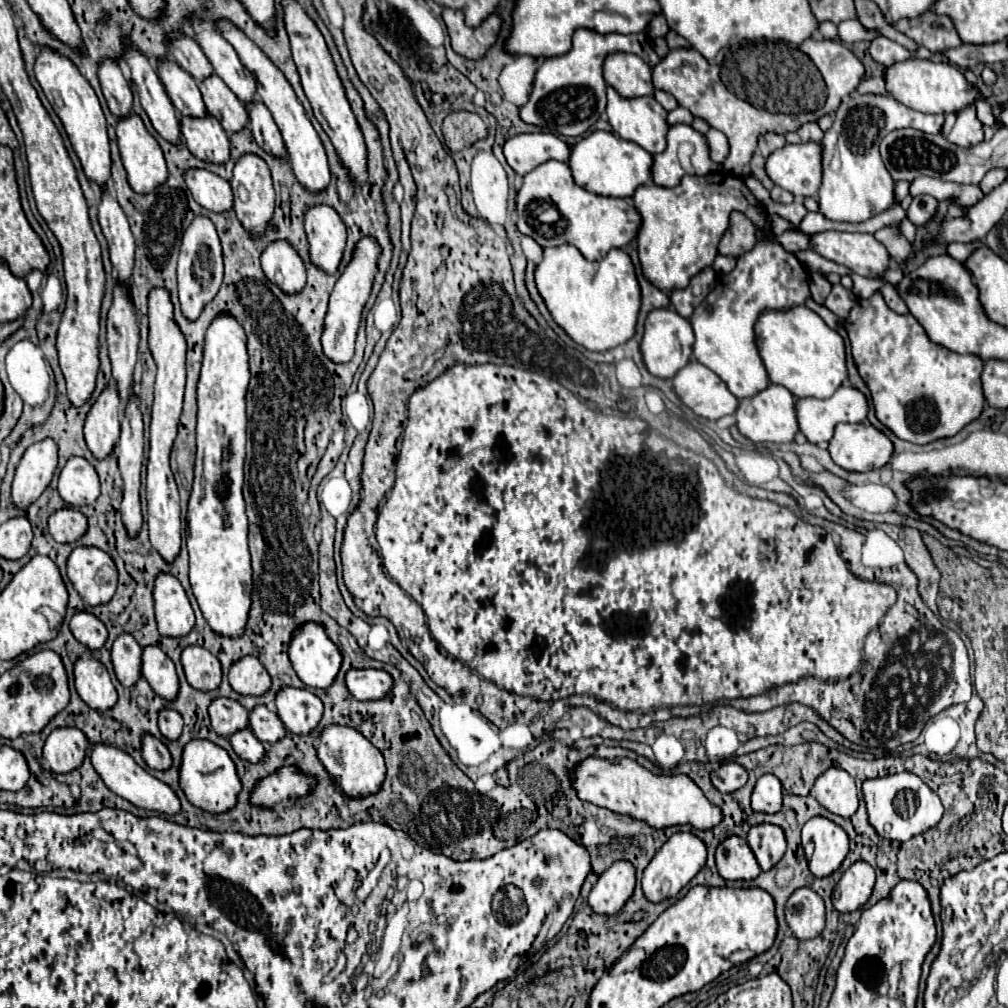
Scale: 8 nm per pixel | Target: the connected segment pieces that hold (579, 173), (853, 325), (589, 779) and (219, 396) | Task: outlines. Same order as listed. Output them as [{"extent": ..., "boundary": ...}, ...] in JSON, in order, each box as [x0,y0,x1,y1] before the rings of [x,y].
[{"extent":[568,132,652,198],"boundary":[[[592,132],[584,140],[580,140],[570,154],[568,166],[572,168],[574,182],[584,190],[600,196],[618,196],[630,198],[636,188],[644,186],[652,180],[652,154],[640,148],[634,142],[622,140],[612,132]]]},{"extent":[844,292,986,444],"boundary":[[[876,292],[866,300],[858,298],[850,316],[844,320],[844,328],[850,338],[852,356],[858,366],[858,372],[872,392],[876,416],[898,438],[914,444],[928,444],[940,438],[956,436],[966,424],[970,424],[980,416],[986,402],[982,392],[982,382],[980,382],[984,362],[978,356],[956,354],[940,344],[934,344],[912,314],[902,316],[892,312],[886,306],[880,292]]]},{"extent":[572,756,722,830],"boundary":[[[592,756],[580,762],[572,770],[572,774],[574,774],[574,788],[582,800],[648,822],[652,828],[690,824],[700,830],[708,830],[722,820],[722,810],[714,806],[686,774],[656,776],[630,758],[602,760]]]},{"extent":[188,312,252,638],"boundary":[[[220,312],[206,330],[204,360],[198,380],[198,426],[196,426],[196,470],[194,488],[188,500],[188,554],[190,554],[190,584],[200,610],[210,628],[226,638],[238,638],[246,630],[248,612],[252,606],[252,566],[248,552],[248,518],[244,508],[244,446],[246,446],[246,390],[250,384],[246,332],[230,312]]]}]

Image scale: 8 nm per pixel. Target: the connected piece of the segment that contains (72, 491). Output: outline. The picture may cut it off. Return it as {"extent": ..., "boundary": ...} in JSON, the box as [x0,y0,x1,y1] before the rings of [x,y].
{"extent":[58,456,100,508],"boundary":[[[72,456],[68,460],[58,478],[58,492],[62,500],[74,508],[96,502],[100,494],[100,482],[98,474],[94,472],[86,458]]]}

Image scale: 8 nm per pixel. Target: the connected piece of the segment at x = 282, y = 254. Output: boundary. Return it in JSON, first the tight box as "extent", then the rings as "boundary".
{"extent":[260,240,306,292],"boundary":[[[274,240],[260,254],[260,264],[270,282],[284,292],[298,292],[306,286],[304,262],[288,240]]]}

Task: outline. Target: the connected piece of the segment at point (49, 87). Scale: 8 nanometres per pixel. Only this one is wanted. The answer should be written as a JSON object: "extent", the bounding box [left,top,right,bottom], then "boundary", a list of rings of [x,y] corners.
{"extent":[34,46,110,186],"boundary":[[[48,46],[40,48],[34,74],[48,102],[52,104],[54,112],[60,116],[64,130],[70,136],[70,144],[74,152],[78,154],[86,176],[90,178],[90,182],[96,182],[98,186],[106,184],[110,180],[110,146],[108,146],[108,136],[106,136],[106,118],[102,114],[98,96],[94,94],[92,86],[80,74],[78,66],[70,58],[64,58],[60,52]]]}

